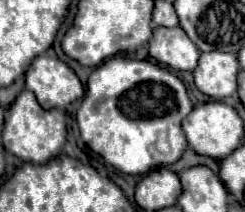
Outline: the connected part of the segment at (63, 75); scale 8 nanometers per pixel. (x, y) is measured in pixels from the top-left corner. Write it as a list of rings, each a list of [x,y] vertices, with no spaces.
[[[47,54],[37,56],[25,72],[25,90],[31,90],[43,108],[65,108],[85,94],[75,72]]]

